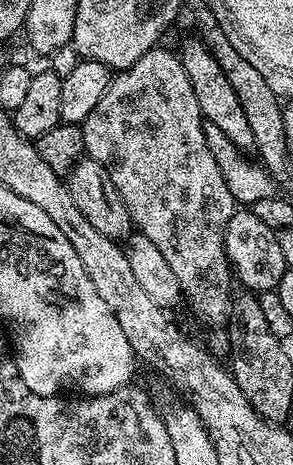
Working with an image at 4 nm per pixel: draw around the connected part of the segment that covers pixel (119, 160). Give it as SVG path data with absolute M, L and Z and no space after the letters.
M157 45L142 53L134 65L113 74L106 93L98 97L98 105L90 109L90 117L84 119L82 126L87 158L98 161L98 165L110 173L110 181L114 181L114 189L118 189L139 234L150 237L150 241L158 245L162 257L166 257L170 269L174 269L181 296L186 303L188 299L193 313L202 322L223 328L228 321L230 296L234 288L234 276L224 248L224 234L230 217L238 210L238 204L234 197L230 197L230 189L226 189L226 181L222 181L222 173L210 153L210 145L206 145L205 122L198 109L198 97L194 97L190 77L186 77L186 69L182 69L180 64L179 54L175 50L167 51L164 45Z

